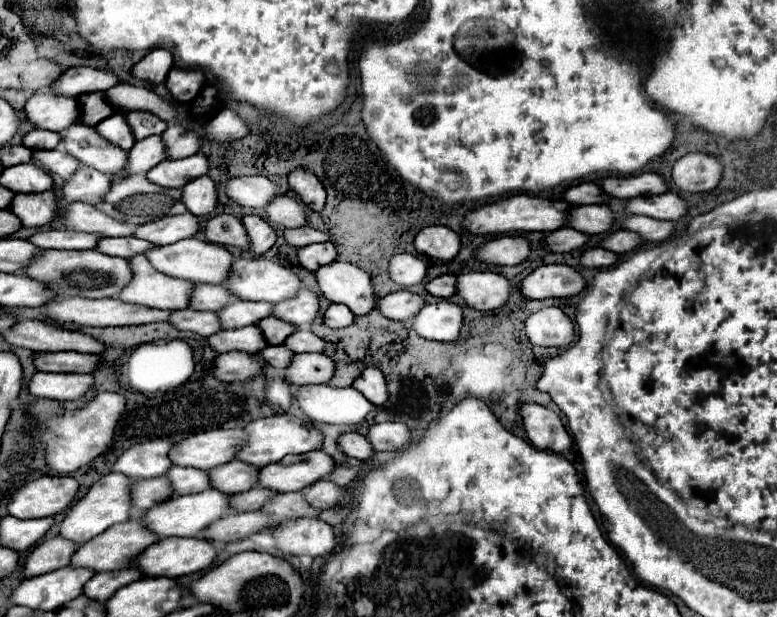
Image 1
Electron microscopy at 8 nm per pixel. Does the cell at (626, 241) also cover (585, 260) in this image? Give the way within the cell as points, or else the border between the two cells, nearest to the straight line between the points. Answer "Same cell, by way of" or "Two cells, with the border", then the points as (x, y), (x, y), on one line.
Two cells, with the border (599, 247), (605, 248), (605, 250), (610, 250), (611, 252), (614, 252), (615, 254), (618, 254), (622, 257)

